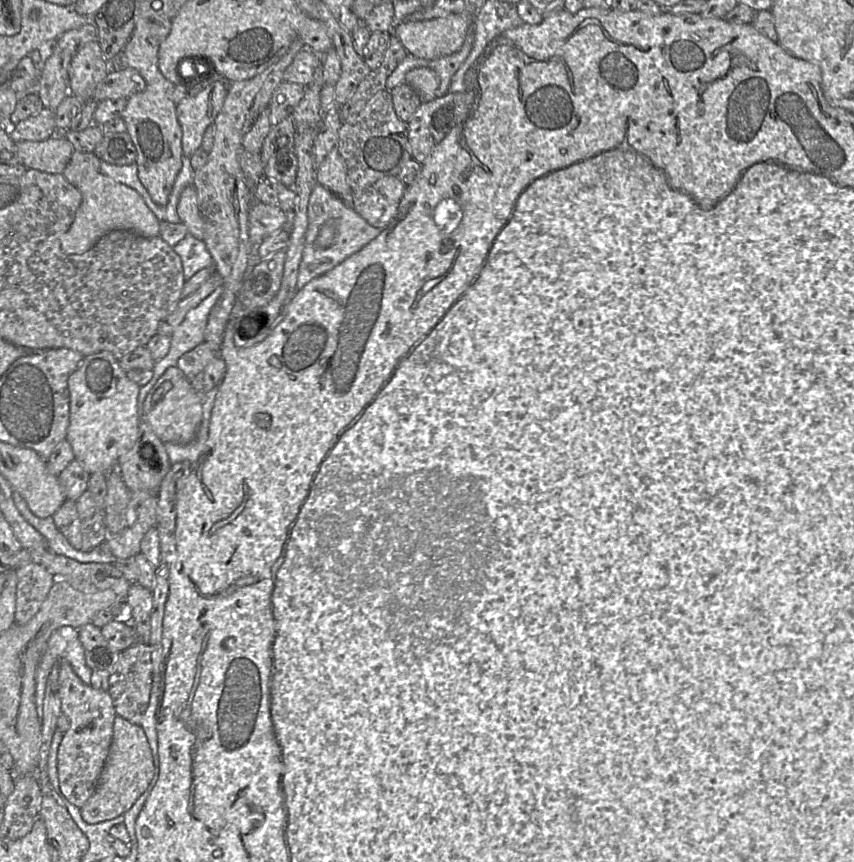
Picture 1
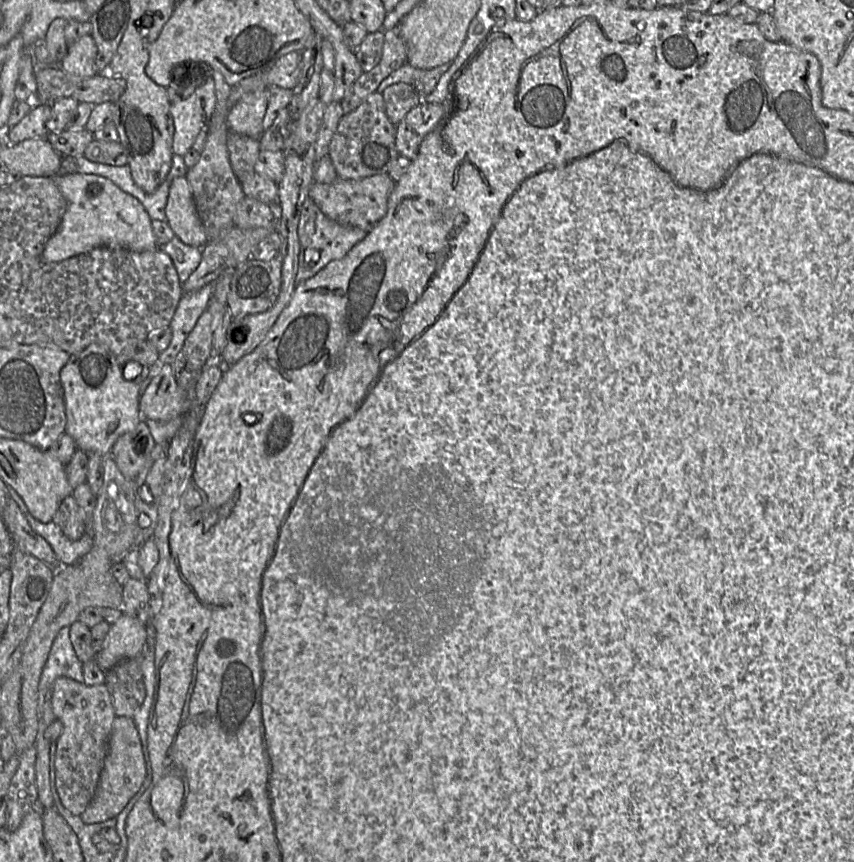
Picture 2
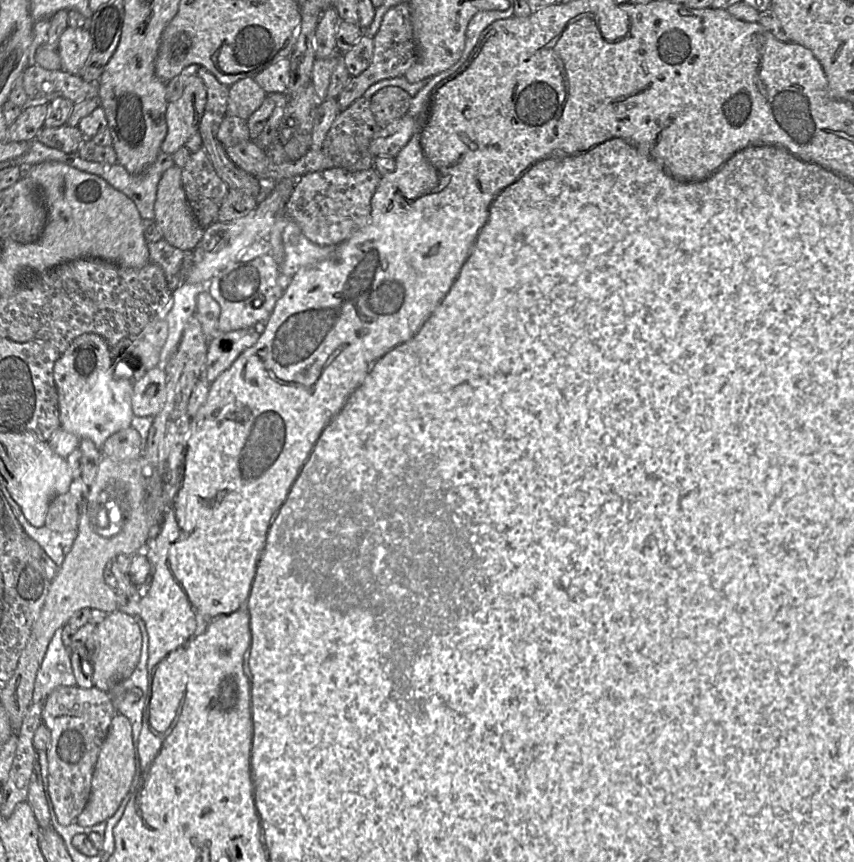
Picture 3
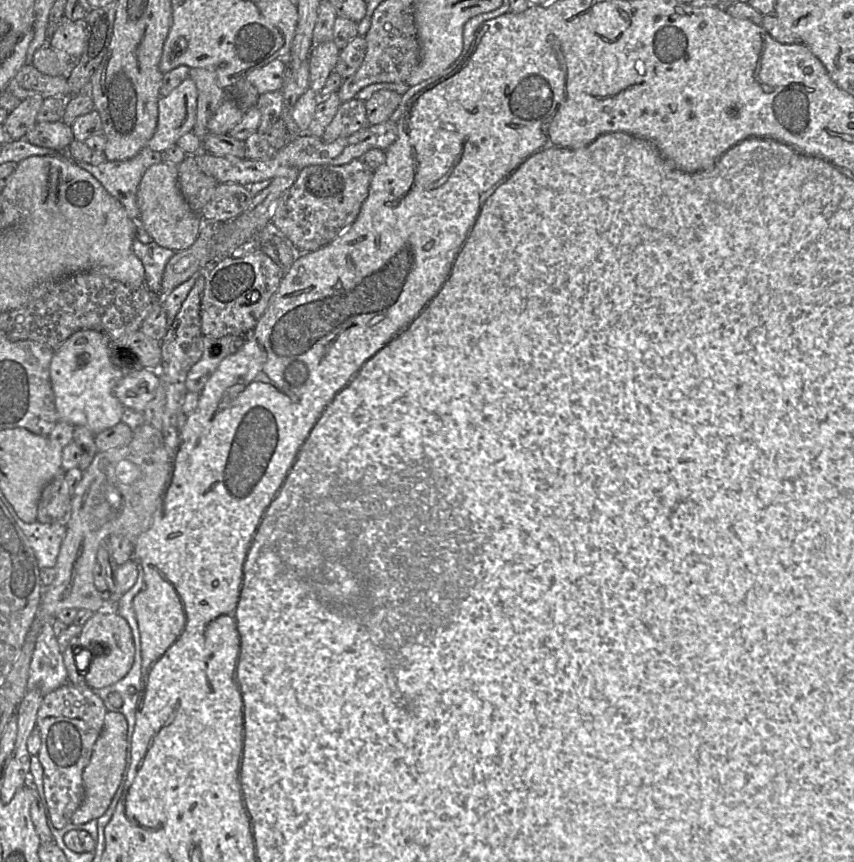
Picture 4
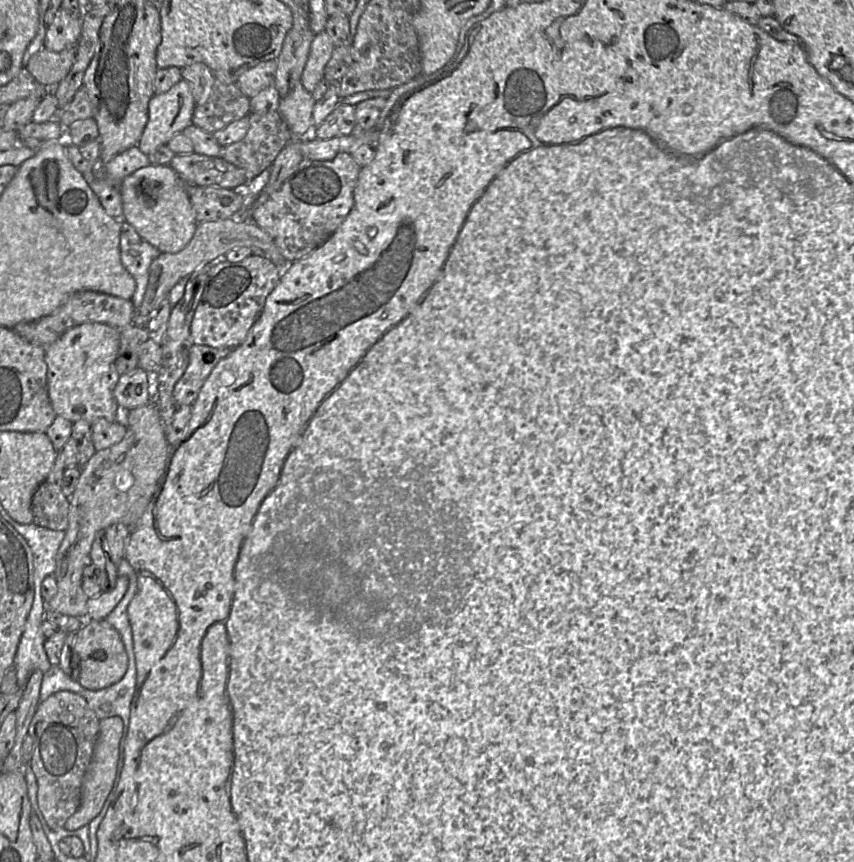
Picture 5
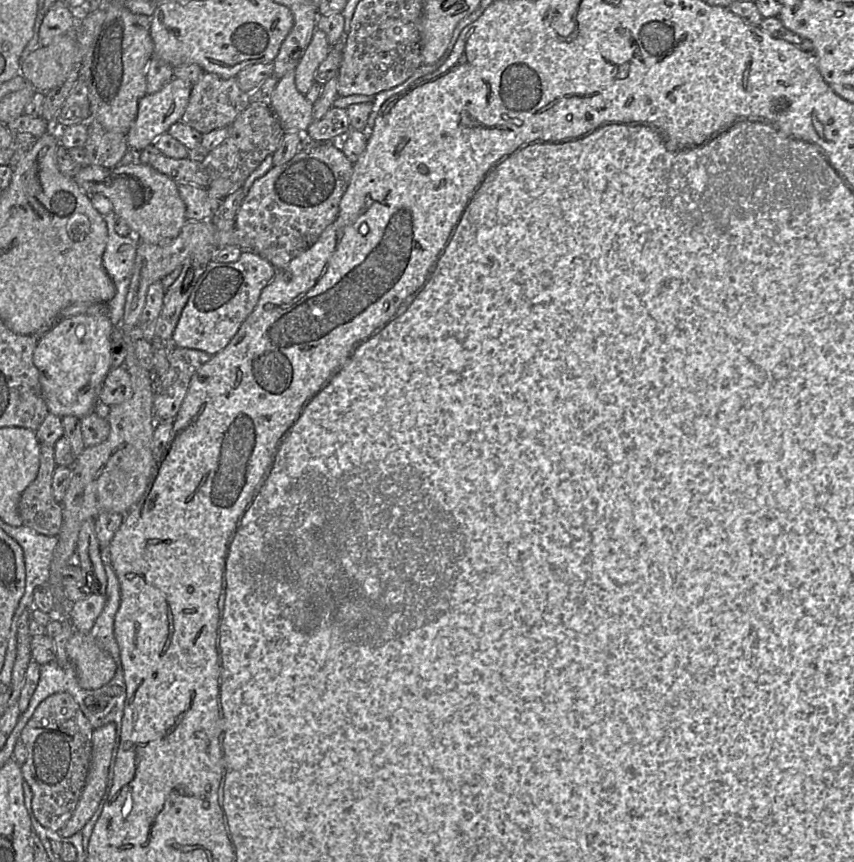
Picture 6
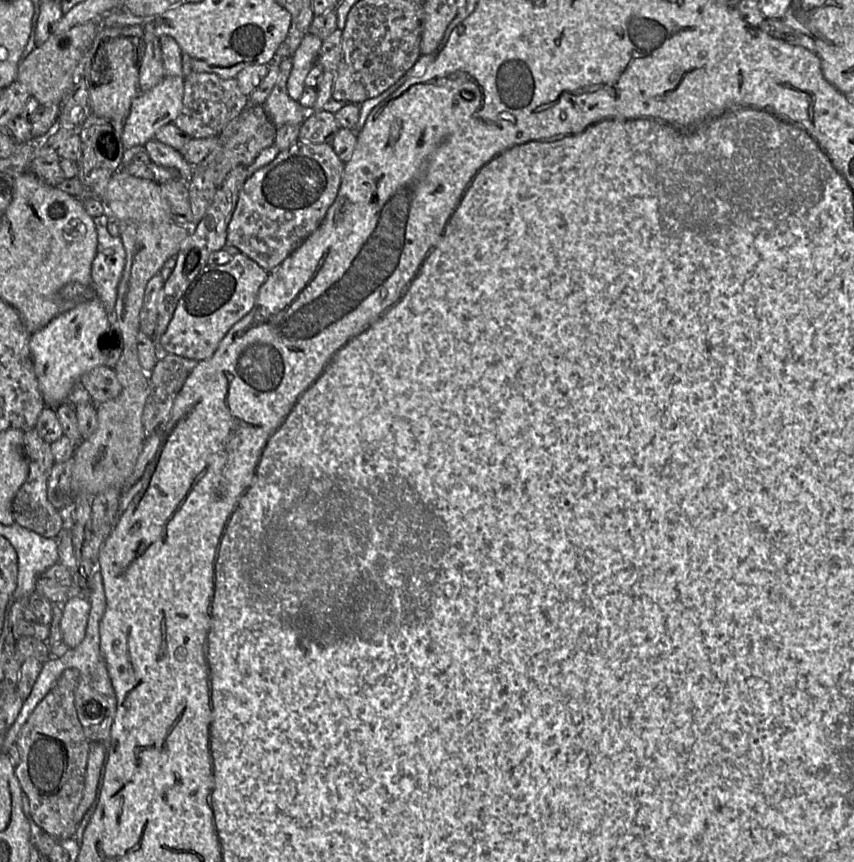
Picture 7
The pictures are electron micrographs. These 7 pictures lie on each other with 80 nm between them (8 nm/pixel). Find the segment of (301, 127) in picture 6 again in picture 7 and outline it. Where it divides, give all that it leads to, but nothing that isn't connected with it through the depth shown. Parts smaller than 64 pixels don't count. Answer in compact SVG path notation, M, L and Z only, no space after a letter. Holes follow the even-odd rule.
M285 57L279 61L278 80L263 104L269 119L277 127L286 124L301 126L309 113L298 101L293 100L288 94L287 81L291 69L291 57Z

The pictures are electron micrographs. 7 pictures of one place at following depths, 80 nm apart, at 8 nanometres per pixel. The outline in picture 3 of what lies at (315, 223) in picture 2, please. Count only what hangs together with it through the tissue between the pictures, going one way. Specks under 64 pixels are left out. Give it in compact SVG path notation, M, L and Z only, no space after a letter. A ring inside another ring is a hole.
M287 218L287 228L283 234L283 245L286 252L281 273L291 278L300 268L329 259L336 251L337 245L321 246L311 242L298 225Z

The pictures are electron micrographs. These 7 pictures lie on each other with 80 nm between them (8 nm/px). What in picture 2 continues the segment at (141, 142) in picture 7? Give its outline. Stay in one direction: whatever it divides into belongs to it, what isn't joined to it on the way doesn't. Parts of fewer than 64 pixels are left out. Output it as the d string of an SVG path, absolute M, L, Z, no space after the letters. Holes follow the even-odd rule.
M205 70L205 75L200 75L201 83L190 97L176 103L171 103L170 113L173 118L174 135L172 151L175 155L184 156L195 142L198 134L207 129L216 107L215 85L213 78Z

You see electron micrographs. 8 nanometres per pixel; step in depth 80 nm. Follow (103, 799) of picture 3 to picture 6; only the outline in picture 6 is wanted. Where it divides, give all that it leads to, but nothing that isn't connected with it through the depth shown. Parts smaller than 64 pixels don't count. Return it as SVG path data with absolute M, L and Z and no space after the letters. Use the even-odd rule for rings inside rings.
M115 723L106 724L93 732L92 753L85 786L72 817L58 831L69 838L80 832L97 811L107 793L109 769L117 745Z

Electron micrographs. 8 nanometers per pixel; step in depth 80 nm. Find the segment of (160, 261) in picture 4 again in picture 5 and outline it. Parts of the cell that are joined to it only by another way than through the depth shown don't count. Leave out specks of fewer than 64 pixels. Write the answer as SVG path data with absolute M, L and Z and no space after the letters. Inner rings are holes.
M123 233L120 236L120 251L123 266L136 281L131 300L139 306L146 293L150 265L162 252L144 240L134 243Z

